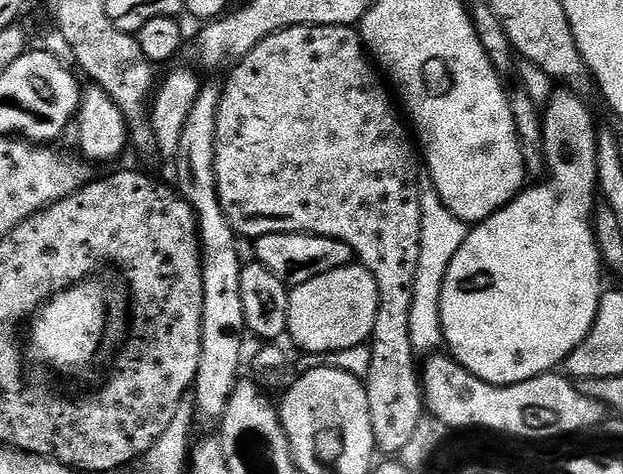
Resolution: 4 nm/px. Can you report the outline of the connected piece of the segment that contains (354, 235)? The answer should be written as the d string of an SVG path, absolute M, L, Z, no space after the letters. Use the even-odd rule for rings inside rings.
M294 26L288 30L279 30L270 34L265 40L253 48L241 59L238 59L235 71L227 78L227 86L222 87L223 95L219 101L217 112L217 136L215 137L215 176L217 196L221 200L221 208L235 230L236 235L254 240L270 234L316 234L322 238L336 238L349 244L352 255L358 265L364 266L377 280L379 307L375 331L371 333L371 359L367 362L365 385L369 396L369 420L373 420L373 440L376 451L383 456L399 456L405 444L424 423L425 403L421 374L417 369L417 354L411 344L409 332L409 316L413 312L413 288L417 280L417 260L421 256L421 200L419 199L419 171L415 166L417 150L411 147L412 135L381 77L380 71L369 61L369 55L364 47L360 31L354 26Z

